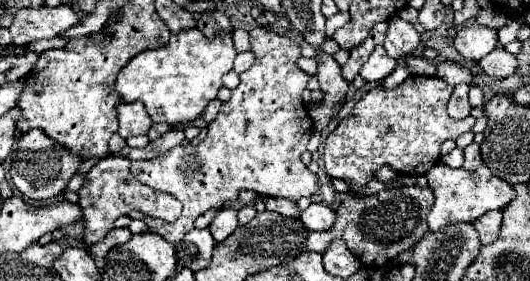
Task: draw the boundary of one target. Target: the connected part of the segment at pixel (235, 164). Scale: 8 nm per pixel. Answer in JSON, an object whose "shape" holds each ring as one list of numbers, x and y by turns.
{"shape":[[253,28,249,36,251,50,257,56,255,64,241,74,241,82,231,92,231,100,221,106,217,118,209,124,207,138,197,145,175,146,153,160,131,162,131,172,141,184,177,196,183,204,181,216,173,222,145,216,139,210,129,212,131,218,147,222,155,234,173,246,193,230,197,216,209,208,221,208,227,200,237,200,239,190,255,190,261,196,287,198,293,202,303,196,313,196,319,190,319,178,311,174,299,158,307,150,313,134,313,120,301,98,311,78,297,66,301,48,297,42,265,28]]}

